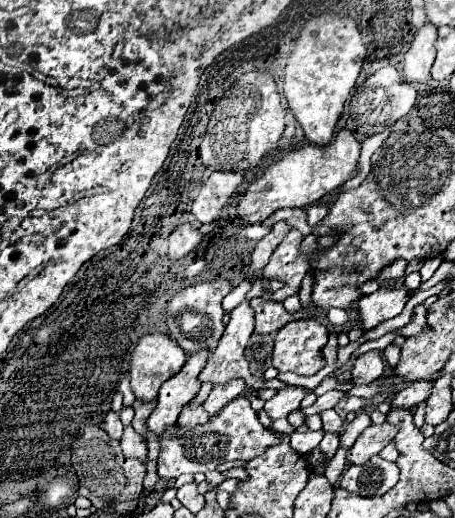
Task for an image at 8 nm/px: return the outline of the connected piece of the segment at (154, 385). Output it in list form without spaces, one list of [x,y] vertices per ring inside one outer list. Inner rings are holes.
[[[149,333],[143,335],[131,359],[131,387],[137,399],[151,401],[157,397],[159,387],[179,373],[187,357],[183,349],[169,335]]]

